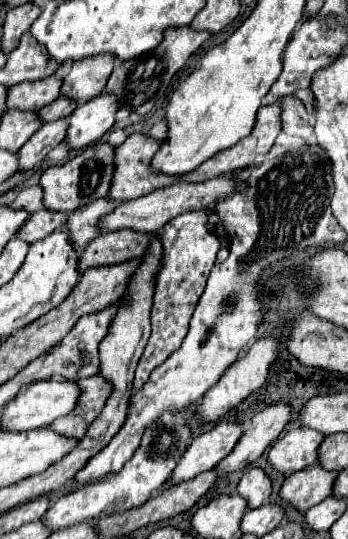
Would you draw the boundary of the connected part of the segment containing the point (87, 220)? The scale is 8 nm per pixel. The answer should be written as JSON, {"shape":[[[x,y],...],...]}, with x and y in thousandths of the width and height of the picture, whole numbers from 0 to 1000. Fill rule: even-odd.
{"shape":[[[310,365],[253,377],[218,391],[207,391],[195,399],[195,443],[207,447],[213,462],[230,469],[236,458],[247,458],[276,436],[287,436],[282,425],[282,410],[287,403],[299,403],[305,395],[316,395],[328,388],[328,373],[316,373]]]}

